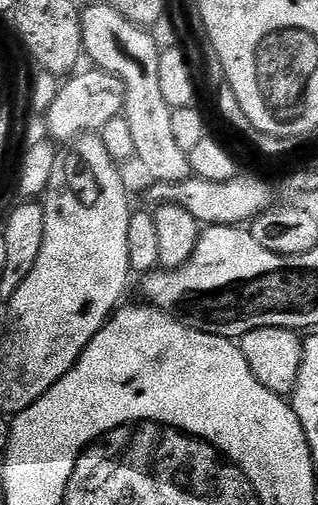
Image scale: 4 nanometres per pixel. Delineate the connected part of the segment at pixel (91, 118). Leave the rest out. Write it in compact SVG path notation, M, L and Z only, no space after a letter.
M99 68L88 72L79 71L67 79L49 108L45 117L49 137L61 143L69 143L79 136L100 132L112 118L123 113L126 103L126 84L115 75L108 74Z

